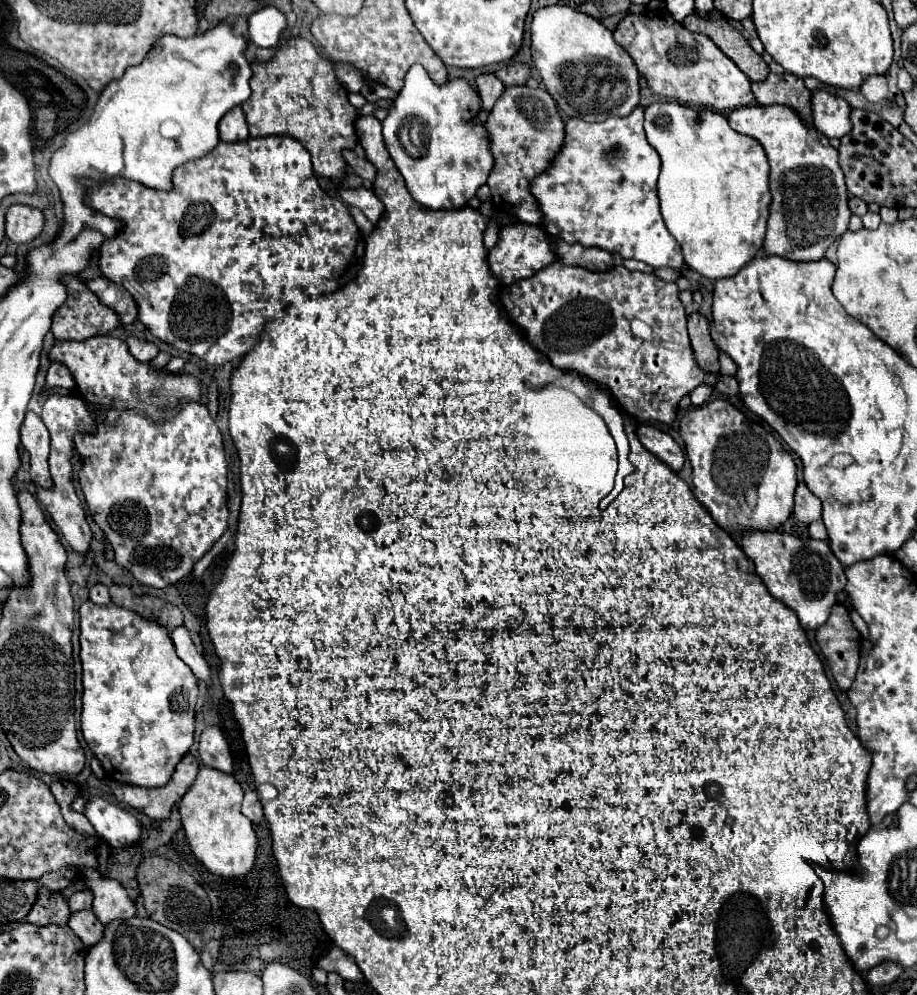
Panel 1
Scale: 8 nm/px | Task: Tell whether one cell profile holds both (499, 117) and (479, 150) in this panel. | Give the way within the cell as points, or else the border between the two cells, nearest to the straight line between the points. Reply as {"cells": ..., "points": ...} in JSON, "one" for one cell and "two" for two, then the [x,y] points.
{"cells":"two","points":[[482,124],[487,132],[489,149],[494,159],[493,168],[486,183]]}

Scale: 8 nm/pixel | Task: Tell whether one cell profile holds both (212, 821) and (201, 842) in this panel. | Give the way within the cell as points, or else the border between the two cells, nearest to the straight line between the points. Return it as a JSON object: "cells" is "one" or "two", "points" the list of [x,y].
{"cells":"one","points":[[211,834]]}

